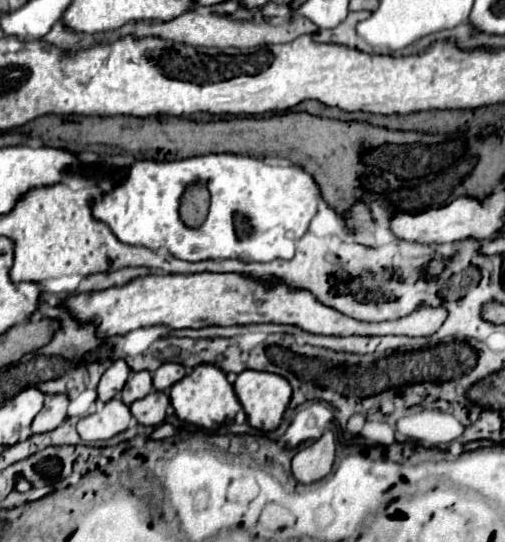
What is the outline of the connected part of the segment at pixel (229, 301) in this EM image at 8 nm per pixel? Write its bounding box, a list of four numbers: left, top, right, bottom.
[59,272,447,338]

